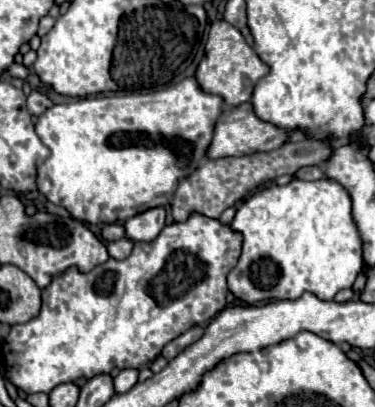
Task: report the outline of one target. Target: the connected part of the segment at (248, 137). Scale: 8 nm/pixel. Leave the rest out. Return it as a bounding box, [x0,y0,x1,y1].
[207,102,301,158]

